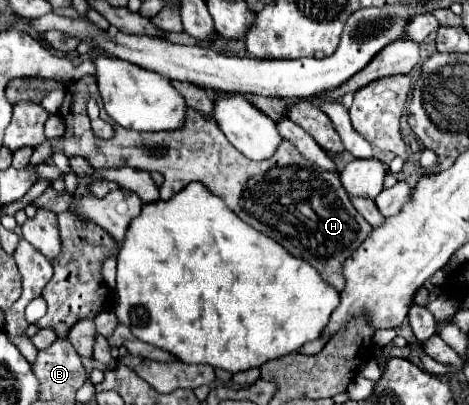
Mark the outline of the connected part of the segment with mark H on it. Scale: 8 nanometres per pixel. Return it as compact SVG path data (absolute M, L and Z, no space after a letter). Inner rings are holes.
M89 77L71 81L65 89L65 103L59 107L57 115L65 121L61 151L67 157L79 155L87 159L95 169L133 167L141 171L159 171L165 177L165 183L161 185L163 201L171 199L191 181L199 181L213 195L219 195L229 205L229 209L247 225L275 239L295 257L311 263L333 287L337 287L337 259L349 257L353 249L347 247L357 247L357 241L363 241L373 229L361 215L357 215L355 207L349 203L349 197L337 173L313 167L313 163L297 155L295 147L289 141L281 143L273 159L253 163L225 139L217 123L209 123L203 115L197 115L197 111L191 109L181 131L159 133L125 129L115 123L105 111L101 111L101 117L113 125L115 133L111 139L99 139L93 133L85 111L85 101L89 97L95 97L99 107L103 109L99 91L95 87L93 93L89 91ZM273 167L279 167L279 171L269 171Z

